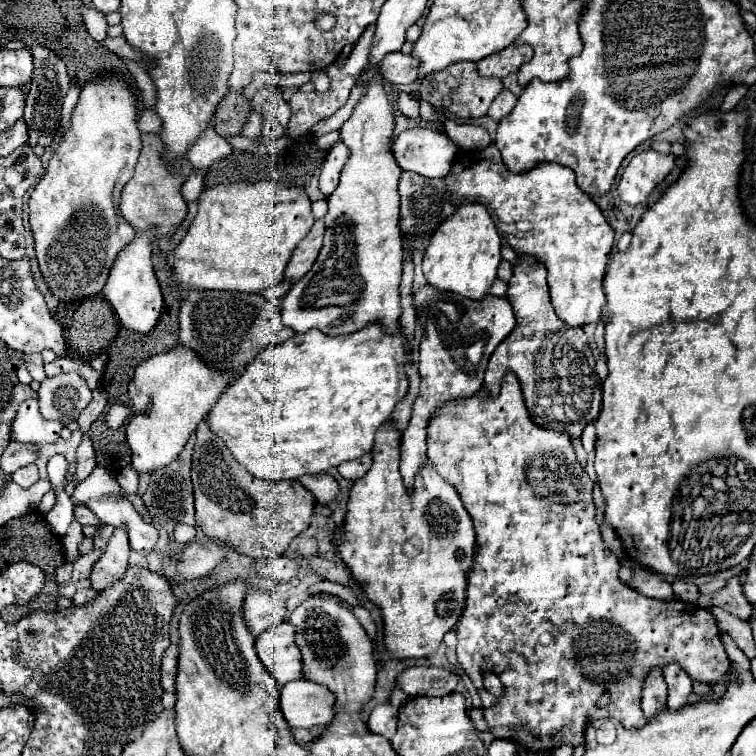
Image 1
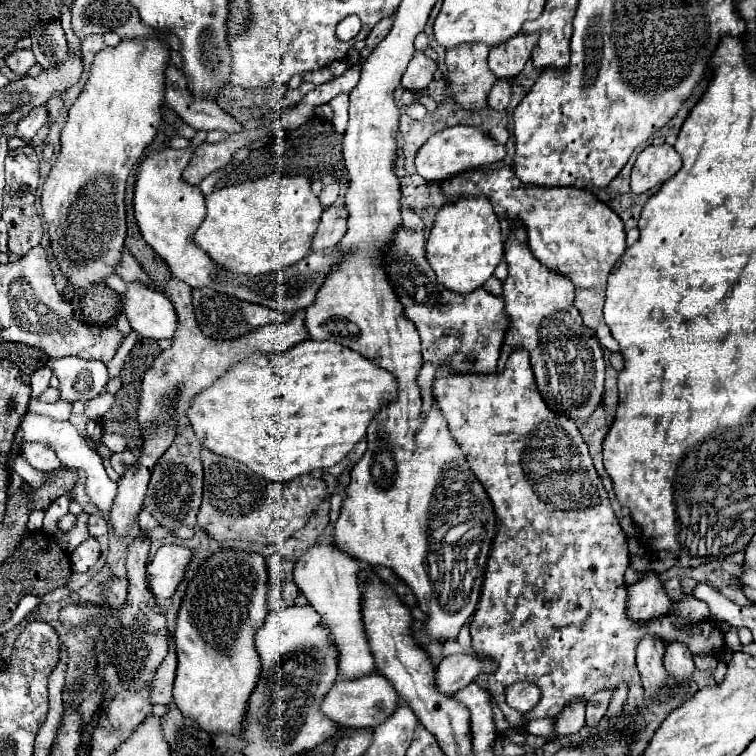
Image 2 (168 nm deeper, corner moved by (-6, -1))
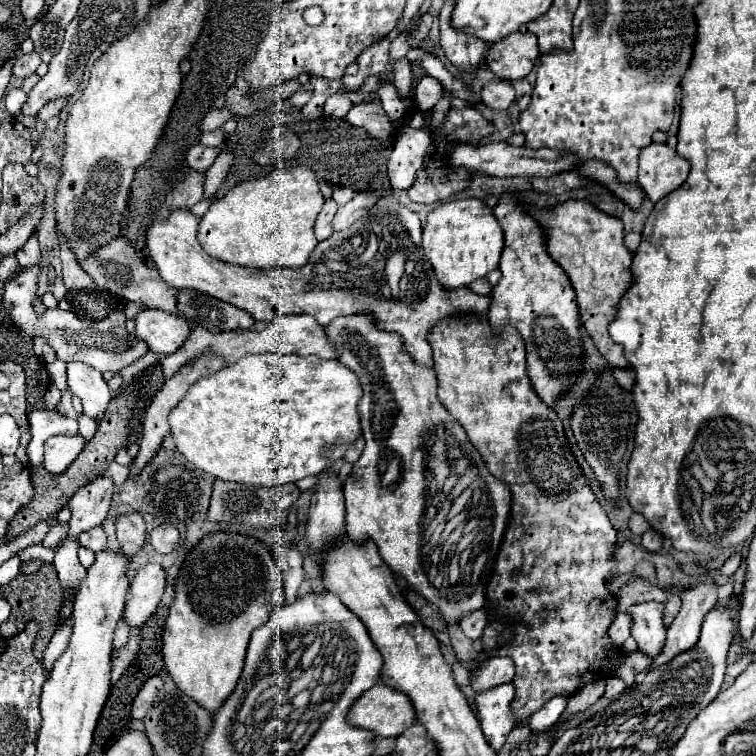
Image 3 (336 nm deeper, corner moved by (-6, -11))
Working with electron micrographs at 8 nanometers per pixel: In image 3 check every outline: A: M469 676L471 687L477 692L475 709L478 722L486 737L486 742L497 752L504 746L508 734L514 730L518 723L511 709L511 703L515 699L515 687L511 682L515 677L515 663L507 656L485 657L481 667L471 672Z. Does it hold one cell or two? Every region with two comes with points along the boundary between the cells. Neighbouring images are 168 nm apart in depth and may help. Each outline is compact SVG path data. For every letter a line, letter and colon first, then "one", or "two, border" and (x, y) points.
A: two, border (511, 682), (497, 684), (489, 689), (477, 692)

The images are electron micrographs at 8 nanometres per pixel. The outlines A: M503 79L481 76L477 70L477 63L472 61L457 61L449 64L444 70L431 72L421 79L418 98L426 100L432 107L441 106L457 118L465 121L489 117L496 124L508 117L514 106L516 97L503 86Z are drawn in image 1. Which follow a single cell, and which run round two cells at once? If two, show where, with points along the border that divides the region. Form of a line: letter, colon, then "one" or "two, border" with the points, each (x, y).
A: two, border (504, 88), (493, 98), (486, 115)

